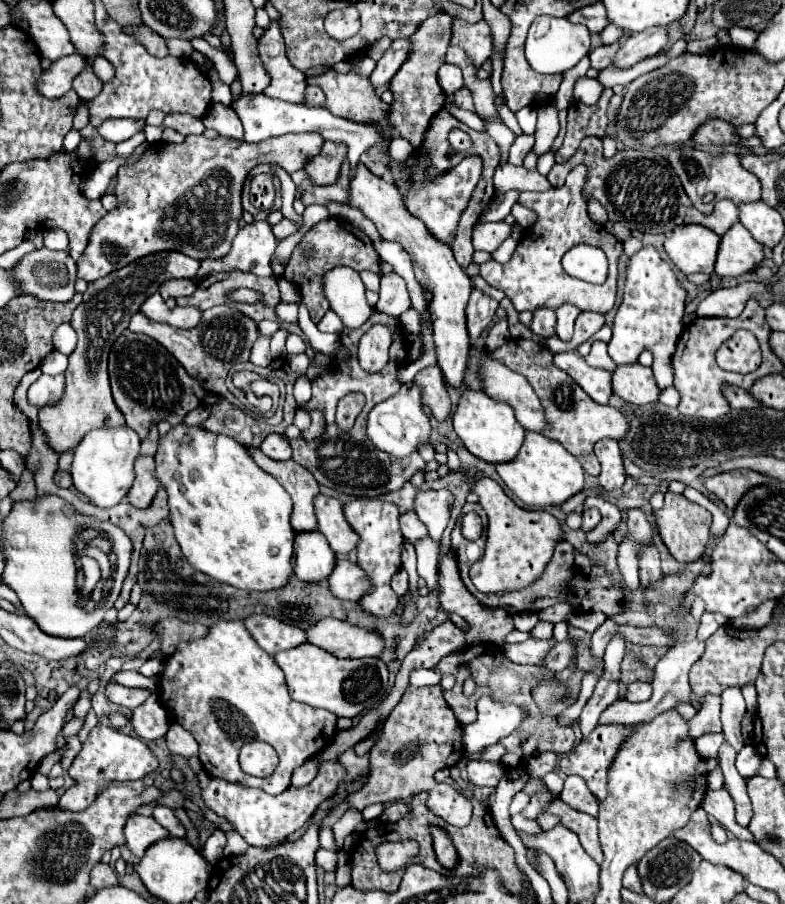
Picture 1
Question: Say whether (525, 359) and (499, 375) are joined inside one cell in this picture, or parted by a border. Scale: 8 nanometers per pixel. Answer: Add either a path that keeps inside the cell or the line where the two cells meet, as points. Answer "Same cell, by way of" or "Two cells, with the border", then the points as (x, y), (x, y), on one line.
Two cells, with the border (488, 353), (489, 358), (499, 361), (508, 369), (523, 375), (534, 388), (539, 398)

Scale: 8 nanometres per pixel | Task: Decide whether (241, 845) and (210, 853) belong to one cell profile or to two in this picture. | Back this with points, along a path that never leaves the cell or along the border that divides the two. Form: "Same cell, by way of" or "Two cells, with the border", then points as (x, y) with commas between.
Two cells, with the border (223, 856), (223, 850), (226, 846), (225, 833)

